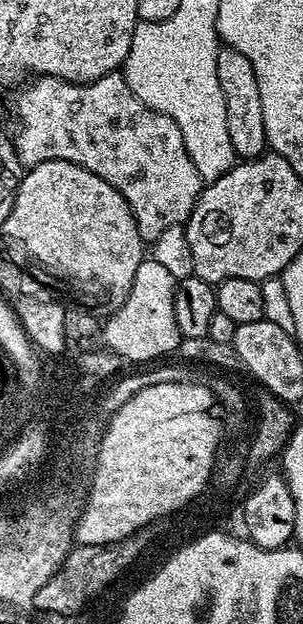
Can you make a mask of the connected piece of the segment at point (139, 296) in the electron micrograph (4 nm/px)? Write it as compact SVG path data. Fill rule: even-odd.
M145 258L137 266L137 275L129 296L116 312L110 313L101 328L102 342L110 351L123 356L127 362L133 360L155 360L178 349L180 342L177 314L173 314L173 298L177 282L161 262Z

